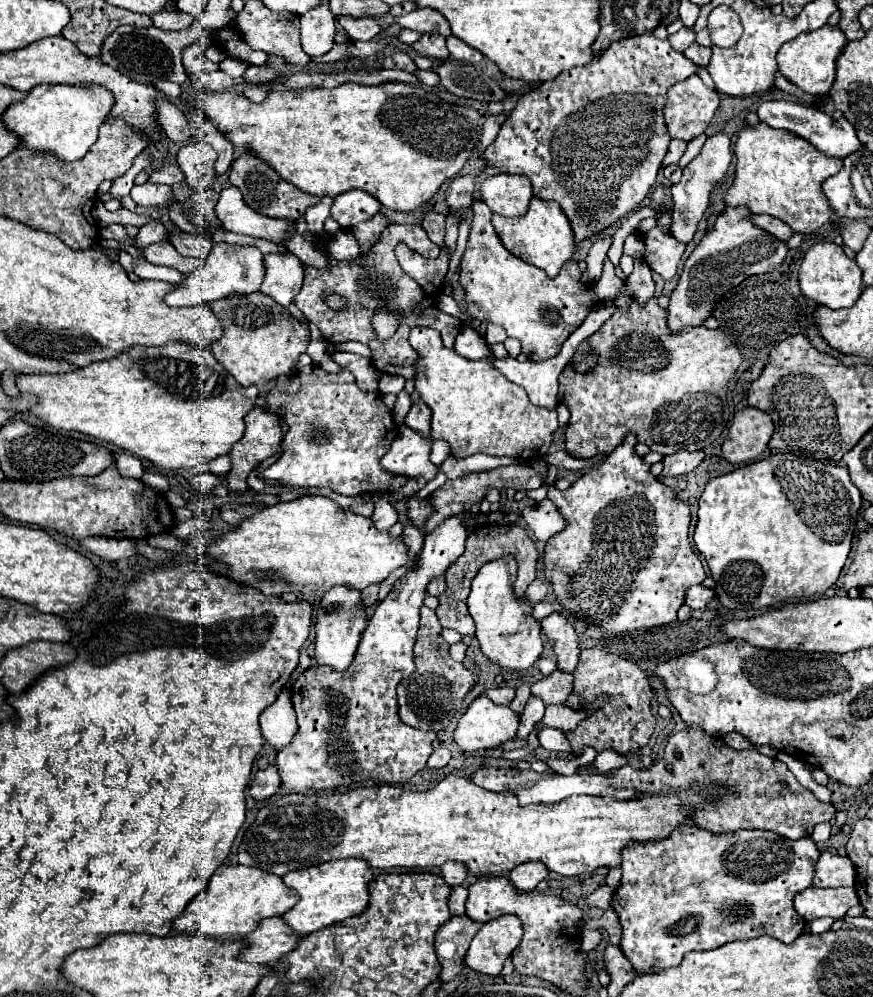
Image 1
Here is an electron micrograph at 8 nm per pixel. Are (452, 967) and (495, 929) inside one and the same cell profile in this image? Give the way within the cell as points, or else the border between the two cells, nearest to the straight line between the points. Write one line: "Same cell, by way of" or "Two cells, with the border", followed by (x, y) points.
Two cells, with the border (465, 965), (464, 956), (474, 936), (476, 936), (478, 930), (483, 925)

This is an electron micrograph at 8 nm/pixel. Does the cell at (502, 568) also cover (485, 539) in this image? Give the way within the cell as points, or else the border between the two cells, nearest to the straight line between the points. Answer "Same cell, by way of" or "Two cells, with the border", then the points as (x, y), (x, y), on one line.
Two cells, with the border (471, 592), (472, 580), (484, 564), (512, 553), (518, 565), (517, 580), (513, 585), (514, 592), (517, 597), (525, 597)

